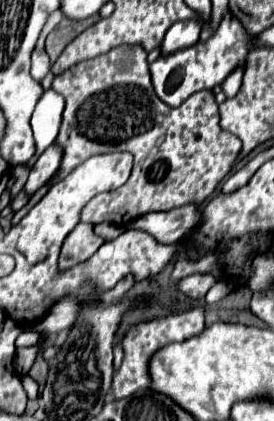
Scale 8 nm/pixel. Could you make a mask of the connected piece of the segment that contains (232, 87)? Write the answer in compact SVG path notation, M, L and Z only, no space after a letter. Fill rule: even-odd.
M237 68L225 82L223 82L223 92L227 94L227 98L235 98L235 94L239 92L241 88L241 68Z

